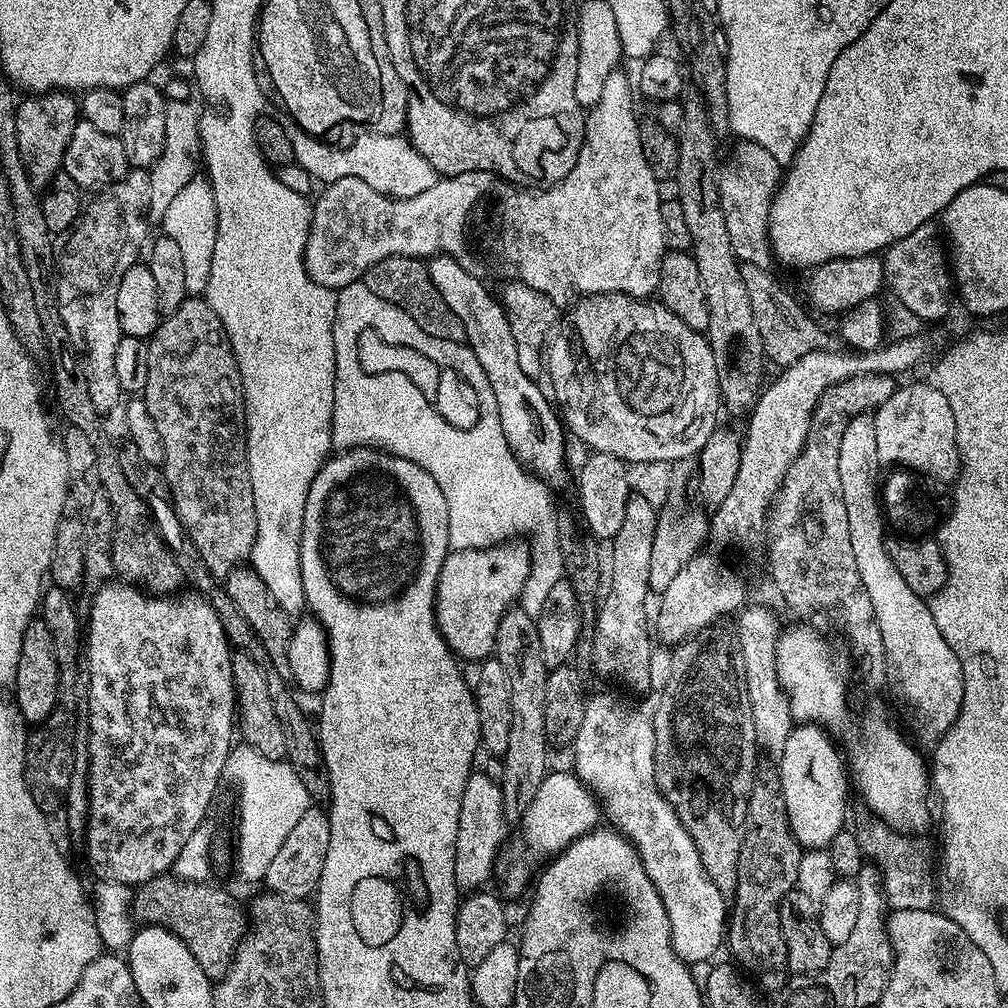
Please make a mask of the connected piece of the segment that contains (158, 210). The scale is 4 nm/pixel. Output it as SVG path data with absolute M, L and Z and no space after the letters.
M168 100L165 103L165 141L163 150L148 172L151 192L148 219L151 223L158 224L163 221L171 199L199 171L203 155L200 134L200 118L202 114L193 104L194 102L190 100Z

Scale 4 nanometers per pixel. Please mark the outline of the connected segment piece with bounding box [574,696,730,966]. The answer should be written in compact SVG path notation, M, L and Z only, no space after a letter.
M596 696L587 701L582 714L582 726L578 726L578 734L574 741L576 748L576 765L574 771L602 801L602 812L607 823L617 832L624 835L638 850L644 863L646 874L650 874L650 882L658 890L662 902L666 906L666 914L670 918L670 934L678 958L682 958L689 966L697 966L703 960L711 961L720 944L726 940L726 925L730 919L730 908L726 897L720 893L704 867L698 854L698 846L694 846L694 838L686 830L672 804L656 784L656 754L654 752L654 730L651 719L643 716L636 708L623 704L616 696Z

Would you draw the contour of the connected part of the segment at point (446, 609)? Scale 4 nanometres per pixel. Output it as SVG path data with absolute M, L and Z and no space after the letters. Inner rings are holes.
M512 538L503 544L498 544L490 548L457 548L449 551L448 557L442 562L442 574L440 575L440 581L436 587L436 625L440 627L440 632L444 636L445 642L448 643L449 648L461 661L464 662L479 662L481 660L487 660L493 655L496 647L496 635L498 634L498 622L502 622L504 613L509 608L513 607L517 603L516 600L527 589L528 575L532 572L532 553L527 543L523 544L523 539Z

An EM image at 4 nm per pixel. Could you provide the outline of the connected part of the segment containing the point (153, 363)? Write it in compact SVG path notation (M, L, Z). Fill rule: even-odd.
M189 298L178 306L178 310L167 313L161 319L160 325L156 327L156 332L147 341L148 345L148 369L146 370L146 386L142 393L142 399L146 404L146 410L150 412L154 424L158 428L162 438L162 446L165 448L165 458L162 463L162 480L168 484L167 495L176 511L176 518L179 527L188 535L187 543L196 549L202 558L208 571L217 578L227 577L234 568L241 567L251 557L252 547L256 541L256 531L258 522L254 518L254 490L250 486L250 466L248 465L248 431L244 425L244 387L240 381L240 371L236 365L236 359L232 353L232 347L228 341L226 330L214 314L214 310L209 306L208 301L203 298Z

